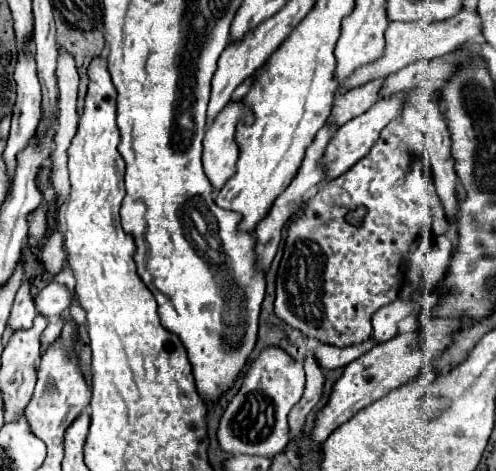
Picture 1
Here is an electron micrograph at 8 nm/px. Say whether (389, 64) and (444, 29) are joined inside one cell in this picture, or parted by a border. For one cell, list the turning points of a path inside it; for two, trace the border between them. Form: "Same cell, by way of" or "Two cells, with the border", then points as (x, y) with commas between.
Same cell, by way of (410, 36)

